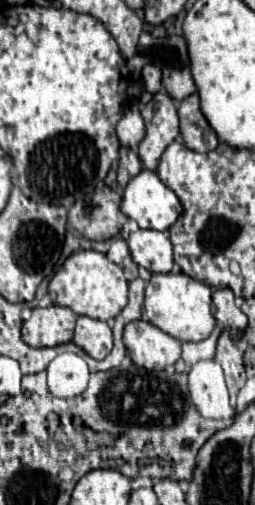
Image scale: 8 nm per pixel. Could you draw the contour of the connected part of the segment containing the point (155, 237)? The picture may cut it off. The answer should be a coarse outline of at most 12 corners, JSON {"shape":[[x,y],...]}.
{"shape":[[139,229],[131,257],[151,273],[169,273],[173,247],[165,231]]}

